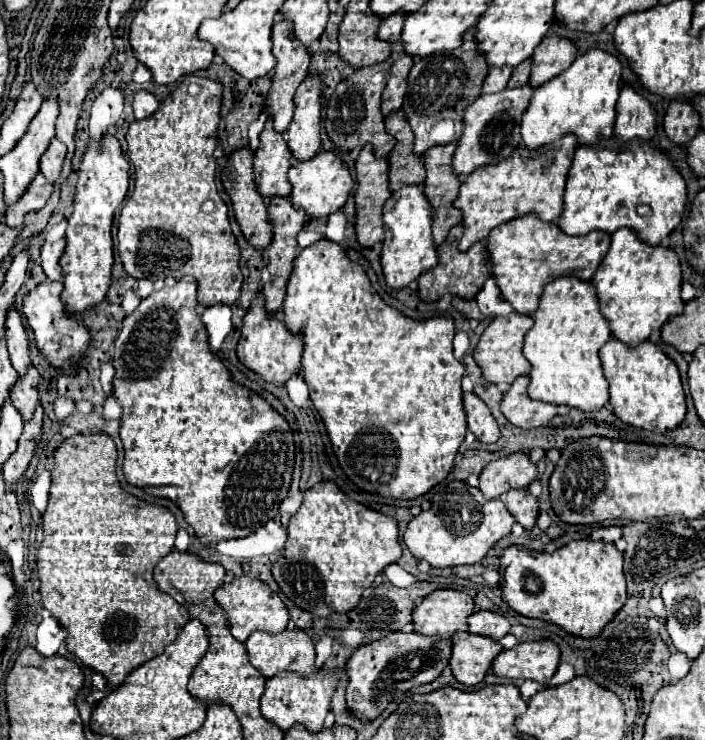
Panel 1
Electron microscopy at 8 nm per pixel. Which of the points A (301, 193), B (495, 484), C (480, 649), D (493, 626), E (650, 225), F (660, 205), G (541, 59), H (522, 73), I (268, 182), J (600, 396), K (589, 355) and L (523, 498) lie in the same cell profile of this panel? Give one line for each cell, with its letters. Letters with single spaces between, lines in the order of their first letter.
A
B
C
D
E F
G
H
I
J K
L

